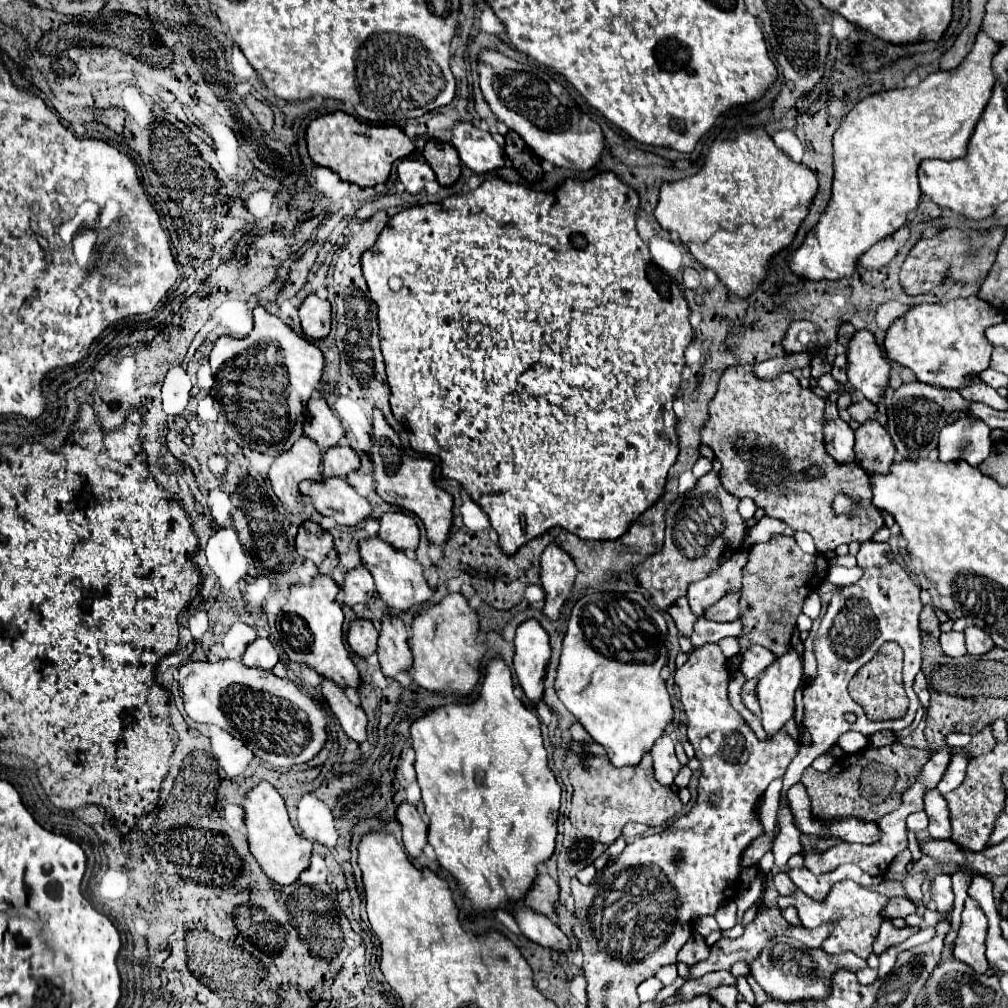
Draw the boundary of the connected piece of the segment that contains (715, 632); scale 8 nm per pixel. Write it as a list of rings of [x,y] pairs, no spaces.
[[[698,618],[696,626],[694,626],[694,634],[690,636],[690,642],[692,642],[692,648],[696,650],[704,644],[718,644],[726,636],[738,636],[740,632],[742,632],[740,620],[720,624],[720,622],[712,622],[712,620],[708,622],[706,618]]]

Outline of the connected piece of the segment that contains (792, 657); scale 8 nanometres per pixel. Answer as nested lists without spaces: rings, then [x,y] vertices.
[[[790,650],[776,658],[758,678],[756,696],[762,706],[762,726],[766,734],[776,734],[794,712],[794,692],[802,680],[802,656]]]

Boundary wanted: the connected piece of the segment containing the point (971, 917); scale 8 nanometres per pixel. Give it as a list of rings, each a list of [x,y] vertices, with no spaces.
[[[966,898],[962,924],[958,928],[958,938],[954,946],[954,958],[964,964],[974,966],[978,974],[984,974],[988,970],[988,962],[984,956],[986,928],[988,928],[988,922],[980,904],[972,898]]]

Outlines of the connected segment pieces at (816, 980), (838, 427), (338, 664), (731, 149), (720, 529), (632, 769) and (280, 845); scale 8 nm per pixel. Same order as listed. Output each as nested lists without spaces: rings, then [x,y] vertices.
[[[770,938],[768,946],[748,966],[750,966],[750,974],[756,978],[756,982],[762,986],[762,990],[770,998],[792,1002],[792,1000],[804,1000],[804,998],[824,1000],[830,990],[830,976],[838,968],[856,972],[860,968],[866,968],[866,960],[862,960],[856,954],[828,954],[824,950],[812,950],[800,942]]]
[[[838,392],[828,394],[826,398],[826,428],[824,428],[824,444],[828,454],[836,458],[836,462],[846,464],[854,462],[854,432],[852,428],[838,416]]]
[[[326,574],[314,576],[310,584],[290,586],[290,596],[284,606],[284,614],[278,614],[276,618],[278,638],[282,650],[290,660],[312,666],[320,676],[332,678],[342,688],[344,686],[358,688],[360,684],[358,670],[342,642],[344,614],[338,604],[338,592],[340,592],[338,584]]]
[[[760,126],[726,128],[719,135],[698,174],[662,184],[656,218],[664,230],[678,232],[692,256],[720,274],[734,294],[748,296],[766,276],[766,262],[792,244],[818,180],[808,166],[786,156]]]
[[[712,470],[690,492],[672,500],[666,510],[666,538],[662,548],[632,568],[632,574],[650,592],[654,604],[666,610],[676,598],[686,594],[688,584],[706,578],[736,554],[744,532],[746,524],[738,514],[738,498],[724,490],[720,476]]]
[[[568,742],[564,768],[572,782],[572,810],[570,822],[586,838],[612,844],[620,838],[624,824],[642,822],[648,826],[660,826],[682,810],[682,802],[672,788],[660,786],[652,774],[652,754],[648,752],[640,764],[616,768],[610,764],[606,750],[598,742]]]
[[[258,782],[246,796],[244,796],[244,824],[248,830],[248,846],[258,862],[260,870],[280,886],[288,886],[298,880],[300,872],[308,868],[310,854],[312,854],[312,842],[302,838],[294,826],[290,824],[288,810],[284,806],[284,798],[278,794],[278,790],[270,782]]]

